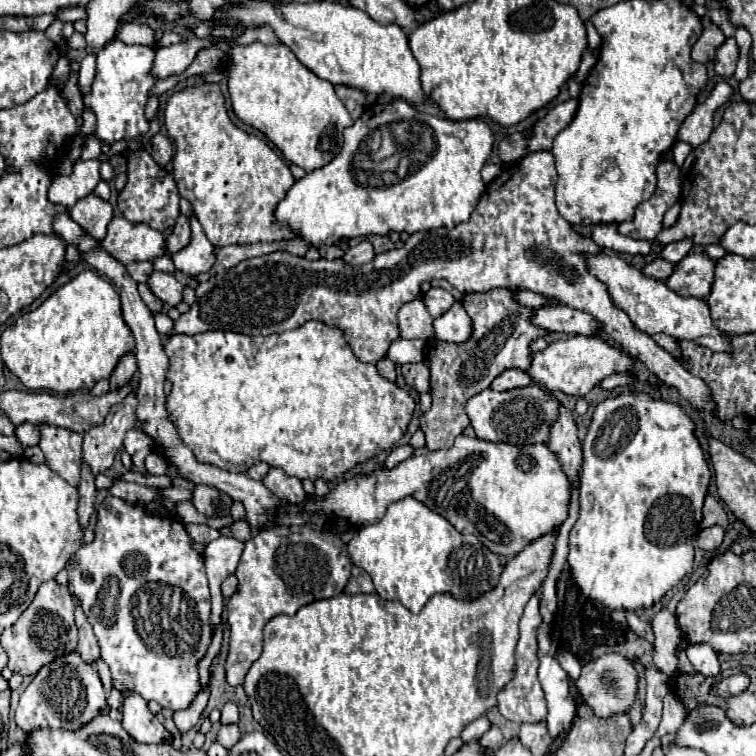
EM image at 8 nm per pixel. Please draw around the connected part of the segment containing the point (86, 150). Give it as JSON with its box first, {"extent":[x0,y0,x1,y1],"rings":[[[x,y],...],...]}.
{"extent":[78,130,101,160],"rings":[[[80,130],[78,135],[84,139],[84,147],[80,159],[81,160],[97,159],[101,154],[100,140],[98,140],[94,135],[84,136]]]}

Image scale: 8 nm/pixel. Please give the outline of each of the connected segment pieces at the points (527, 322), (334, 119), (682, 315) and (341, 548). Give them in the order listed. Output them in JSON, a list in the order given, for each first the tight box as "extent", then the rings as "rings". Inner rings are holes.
[{"extent":[420,288,548,452],"rings":[[[496,288],[486,294],[464,294],[462,306],[472,318],[472,336],[462,344],[432,340],[426,352],[426,364],[432,374],[432,408],[422,414],[420,428],[426,434],[426,448],[430,452],[452,448],[454,438],[470,424],[464,412],[466,400],[488,388],[502,370],[528,370],[532,364],[532,340],[548,334],[544,328],[534,326],[534,310],[518,304],[510,288]]]},{"extent":[226,40,354,172],"rings":[[[258,40],[246,46],[236,44],[230,52],[226,72],[234,114],[244,124],[266,134],[290,164],[312,172],[338,154],[338,140],[342,144],[342,132],[354,120],[336,96],[334,86],[304,68],[288,46],[272,46]]]},{"extent":[582,252,732,354],"rings":[[[604,252],[582,254],[582,256],[584,256],[588,272],[592,276],[596,276],[602,284],[606,284],[608,294],[614,300],[614,304],[630,316],[630,320],[634,322],[636,328],[640,328],[640,330],[644,330],[648,334],[664,332],[664,334],[674,336],[676,340],[690,340],[690,342],[694,342],[698,346],[710,348],[714,352],[728,352],[728,354],[732,352],[730,336],[724,334],[712,322],[710,308],[708,308],[706,300],[678,296],[674,290],[670,290],[666,286],[666,282],[644,276],[638,268],[634,268],[632,264],[628,264],[620,256],[608,256]]]},{"extent":[226,526,352,684],"rings":[[[270,526],[252,536],[244,546],[236,570],[238,588],[226,604],[226,624],[230,628],[226,658],[228,684],[244,684],[246,672],[262,654],[262,628],[272,616],[292,616],[310,602],[342,594],[352,566],[346,544],[332,532],[316,532],[306,526]]]}]

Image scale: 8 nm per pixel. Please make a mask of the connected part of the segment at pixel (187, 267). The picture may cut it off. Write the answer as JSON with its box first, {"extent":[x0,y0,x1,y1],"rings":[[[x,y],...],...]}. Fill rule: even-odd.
{"extent":[172,214,216,276],"rings":[[[194,214],[190,216],[190,228],[192,228],[192,240],[184,250],[172,254],[174,266],[176,266],[176,270],[180,270],[188,276],[210,272],[212,264],[216,262],[216,248],[204,236],[202,226]]]}

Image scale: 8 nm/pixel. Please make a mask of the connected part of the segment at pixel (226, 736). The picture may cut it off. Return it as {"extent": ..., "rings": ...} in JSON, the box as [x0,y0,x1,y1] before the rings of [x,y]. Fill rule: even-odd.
{"extent":[216,724,240,748],"rings":[[[226,724],[220,728],[218,738],[216,738],[224,748],[232,748],[232,744],[236,744],[236,740],[240,740],[240,730],[236,724]]]}

